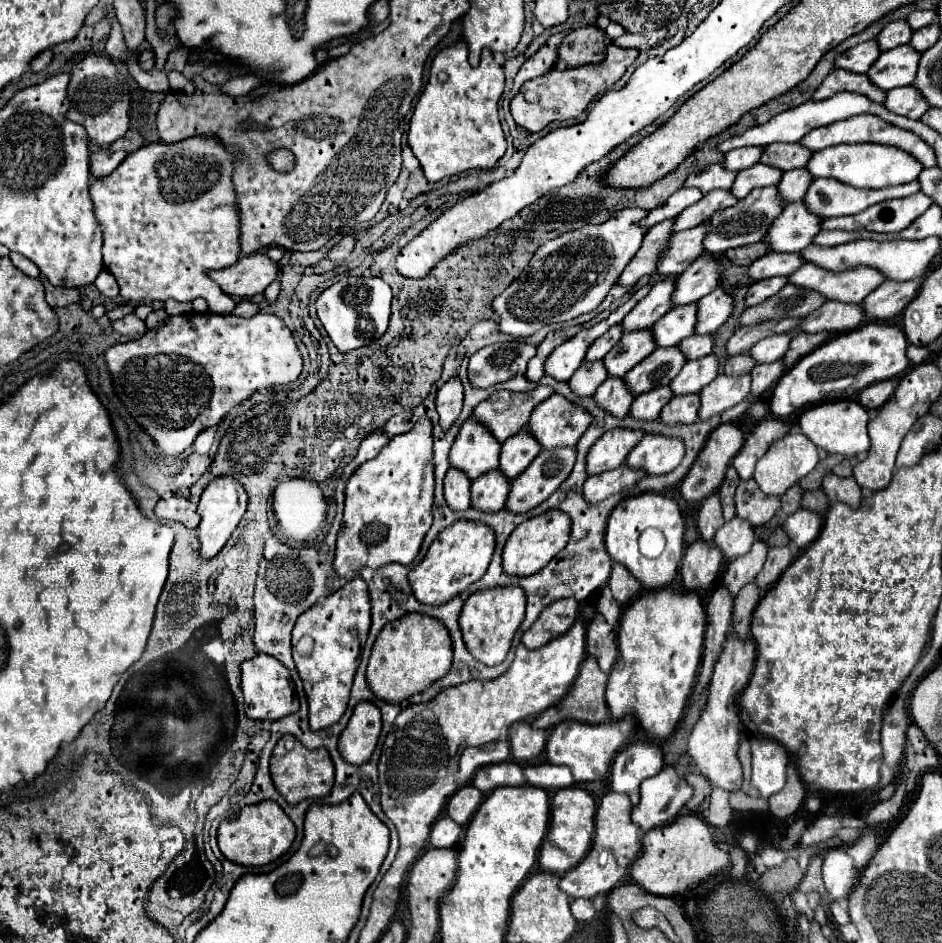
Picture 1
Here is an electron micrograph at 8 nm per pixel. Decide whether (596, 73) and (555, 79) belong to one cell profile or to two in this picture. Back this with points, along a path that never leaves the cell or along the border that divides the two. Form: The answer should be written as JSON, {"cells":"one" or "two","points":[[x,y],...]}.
{"cells":"one","points":[[565,77]]}

